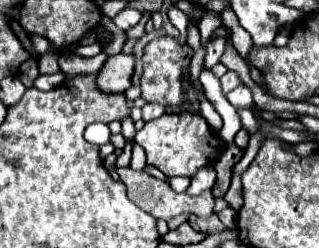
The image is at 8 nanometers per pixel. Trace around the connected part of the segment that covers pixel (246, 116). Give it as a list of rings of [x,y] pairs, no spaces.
[[[237,108],[237,114],[241,116],[241,122],[243,122],[243,126],[247,126],[249,134],[257,132],[259,126],[257,126],[257,120],[255,120],[255,116],[253,116],[253,112],[249,108]]]

